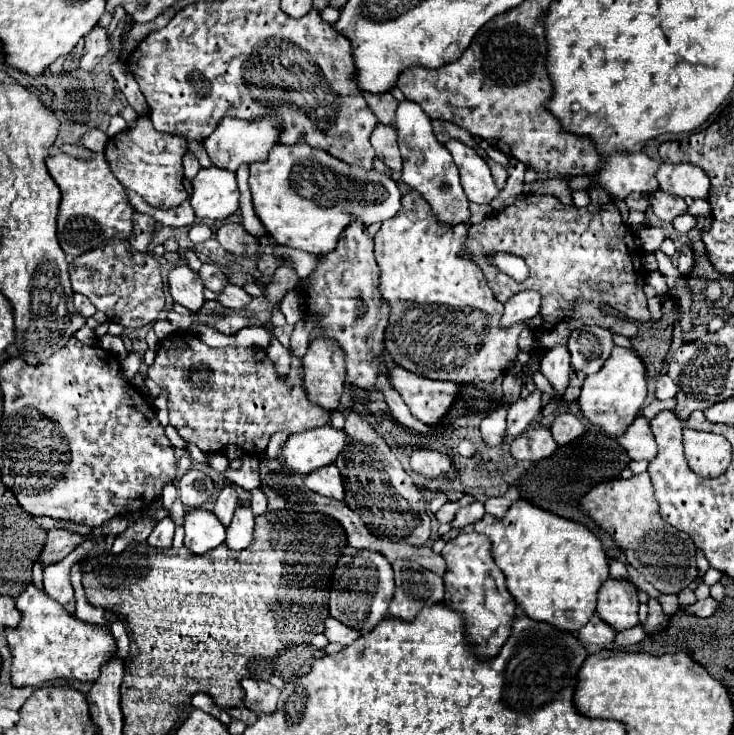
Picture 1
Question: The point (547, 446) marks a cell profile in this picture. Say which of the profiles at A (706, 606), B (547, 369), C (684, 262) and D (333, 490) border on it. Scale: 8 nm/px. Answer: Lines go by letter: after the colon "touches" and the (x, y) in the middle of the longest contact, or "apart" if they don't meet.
A: apart
B: apart
C: apart
D: apart

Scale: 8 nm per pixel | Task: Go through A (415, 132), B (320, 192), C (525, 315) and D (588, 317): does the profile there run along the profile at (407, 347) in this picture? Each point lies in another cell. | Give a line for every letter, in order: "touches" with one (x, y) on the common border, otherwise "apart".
A: touches (434, 214)
B: touches (396, 213)
C: touches (512, 325)
D: touches (475, 262)

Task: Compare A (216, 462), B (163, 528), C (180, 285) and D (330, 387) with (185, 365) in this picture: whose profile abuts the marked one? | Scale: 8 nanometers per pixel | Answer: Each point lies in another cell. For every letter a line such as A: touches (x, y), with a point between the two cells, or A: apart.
A: touches (214, 452)
B: apart
C: apart
D: touches (312, 402)

